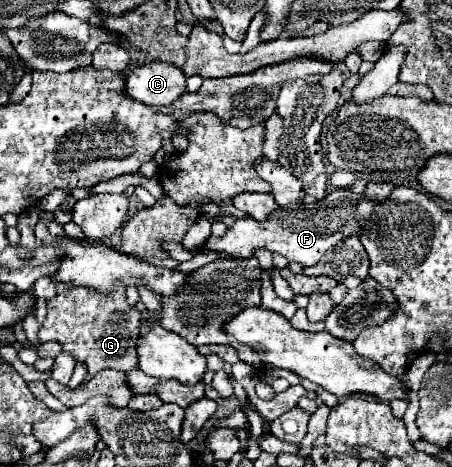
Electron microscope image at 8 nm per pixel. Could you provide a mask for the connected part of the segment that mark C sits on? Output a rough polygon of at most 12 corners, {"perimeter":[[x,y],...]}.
{"perimeter":[[169,63],[125,75],[125,95],[143,105],[171,105],[185,75]]}

